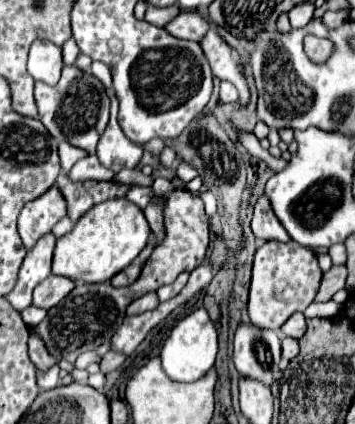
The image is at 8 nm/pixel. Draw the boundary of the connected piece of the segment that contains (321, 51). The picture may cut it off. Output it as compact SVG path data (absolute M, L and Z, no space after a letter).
M306 36L304 38L304 52L308 54L308 58L312 62L324 62L324 58L328 58L328 54L330 54L328 40L322 40L318 36Z

